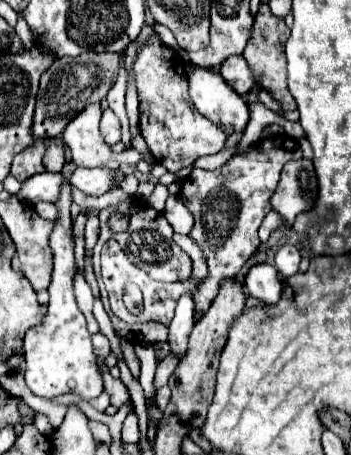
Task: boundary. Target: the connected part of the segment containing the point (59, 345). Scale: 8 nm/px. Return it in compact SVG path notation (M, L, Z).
M64 184L60 202L56 204L60 210L60 218L54 226L50 248L54 252L54 274L50 292L48 314L44 322L32 328L24 338L24 358L26 358L26 384L28 388L42 398L56 398L62 394L78 394L84 400L96 400L104 392L104 380L100 374L100 360L92 350L90 334L86 330L86 320L80 314L74 298L72 274L74 274L74 244L70 238L70 184Z

